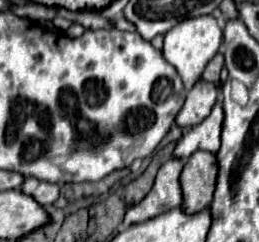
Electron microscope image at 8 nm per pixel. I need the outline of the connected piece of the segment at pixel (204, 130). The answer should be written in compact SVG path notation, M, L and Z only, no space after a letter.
M221 102L215 104L211 114L197 126L193 126L175 146L173 156L179 160L187 160L193 152L197 150L207 150L207 152L217 152L219 150L219 132L223 124L223 110Z

